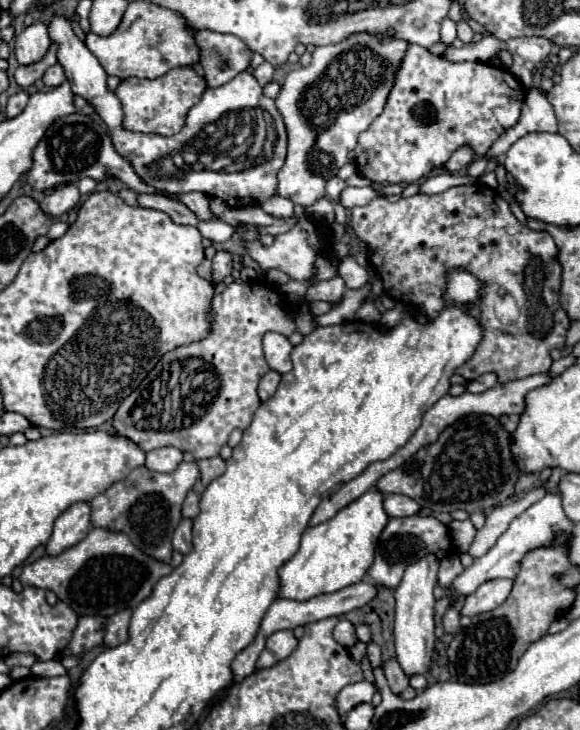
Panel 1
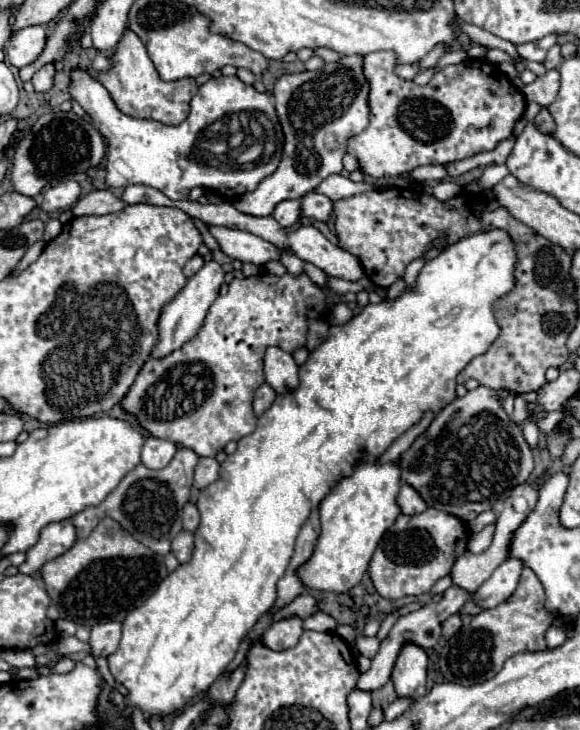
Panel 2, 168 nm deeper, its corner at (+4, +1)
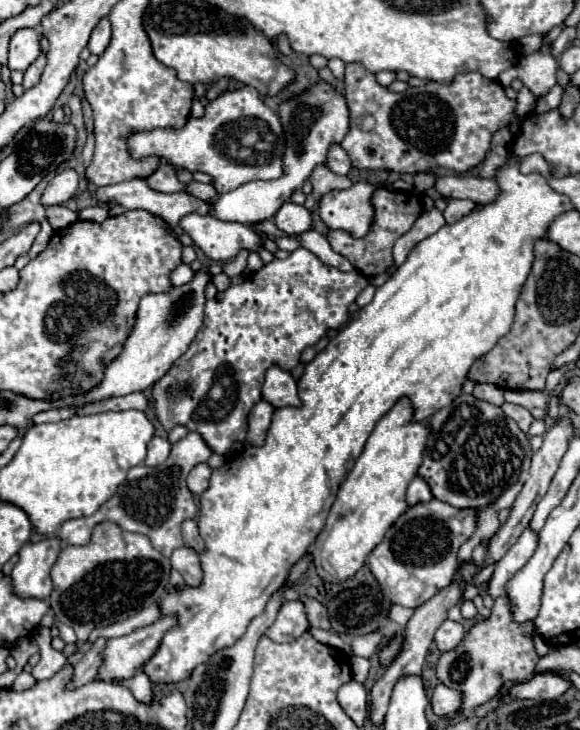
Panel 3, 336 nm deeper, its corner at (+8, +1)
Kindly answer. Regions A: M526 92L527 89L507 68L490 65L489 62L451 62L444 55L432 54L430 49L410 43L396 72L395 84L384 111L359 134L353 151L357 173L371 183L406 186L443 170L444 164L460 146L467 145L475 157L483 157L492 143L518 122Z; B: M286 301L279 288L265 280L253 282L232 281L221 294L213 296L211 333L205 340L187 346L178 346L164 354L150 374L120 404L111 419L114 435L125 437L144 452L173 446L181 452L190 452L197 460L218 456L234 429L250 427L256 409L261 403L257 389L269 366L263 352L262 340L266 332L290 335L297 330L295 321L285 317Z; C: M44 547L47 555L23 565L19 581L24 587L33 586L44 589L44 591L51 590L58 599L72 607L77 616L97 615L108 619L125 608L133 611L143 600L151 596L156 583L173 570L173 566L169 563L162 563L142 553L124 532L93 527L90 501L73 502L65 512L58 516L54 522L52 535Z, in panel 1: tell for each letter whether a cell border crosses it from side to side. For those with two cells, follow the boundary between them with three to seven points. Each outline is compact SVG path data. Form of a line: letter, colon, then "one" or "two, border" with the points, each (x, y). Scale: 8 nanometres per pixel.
A: one
B: one
C: two, border (93, 527), (80, 541), (70, 545), (56, 555), (47, 555)

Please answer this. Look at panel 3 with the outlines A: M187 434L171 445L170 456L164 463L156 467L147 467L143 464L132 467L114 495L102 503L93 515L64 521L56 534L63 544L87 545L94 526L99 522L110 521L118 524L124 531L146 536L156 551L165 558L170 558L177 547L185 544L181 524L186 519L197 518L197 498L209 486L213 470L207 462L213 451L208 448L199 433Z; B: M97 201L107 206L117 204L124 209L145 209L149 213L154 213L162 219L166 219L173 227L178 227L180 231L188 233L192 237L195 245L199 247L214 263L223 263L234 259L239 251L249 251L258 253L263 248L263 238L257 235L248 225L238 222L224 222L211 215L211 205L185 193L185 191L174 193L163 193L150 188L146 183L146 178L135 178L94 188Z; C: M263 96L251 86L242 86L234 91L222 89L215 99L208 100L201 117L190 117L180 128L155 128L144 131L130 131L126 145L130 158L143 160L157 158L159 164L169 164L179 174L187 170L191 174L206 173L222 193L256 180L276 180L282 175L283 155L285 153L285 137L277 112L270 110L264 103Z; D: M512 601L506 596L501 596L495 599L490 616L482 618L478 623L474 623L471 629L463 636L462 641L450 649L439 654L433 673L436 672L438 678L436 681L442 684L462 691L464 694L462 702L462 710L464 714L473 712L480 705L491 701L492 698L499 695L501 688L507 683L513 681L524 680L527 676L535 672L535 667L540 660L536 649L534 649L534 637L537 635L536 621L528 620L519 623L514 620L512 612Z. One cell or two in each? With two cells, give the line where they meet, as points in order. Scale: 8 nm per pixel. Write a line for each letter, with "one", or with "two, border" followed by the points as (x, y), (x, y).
A: two, border (206, 462), (200, 462), (186, 478), (187, 488), (197, 497)
B: two, border (210, 214), (189, 212), (176, 224), (177, 226)
C: one
D: one

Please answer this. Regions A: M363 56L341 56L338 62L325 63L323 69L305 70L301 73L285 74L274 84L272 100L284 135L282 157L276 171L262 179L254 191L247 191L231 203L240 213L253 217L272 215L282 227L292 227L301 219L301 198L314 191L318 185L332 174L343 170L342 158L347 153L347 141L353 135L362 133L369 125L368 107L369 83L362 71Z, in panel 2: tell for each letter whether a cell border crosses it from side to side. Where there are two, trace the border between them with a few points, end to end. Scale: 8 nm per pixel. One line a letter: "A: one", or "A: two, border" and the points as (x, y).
A: two, border (300, 199), (282, 200), (273, 209), (272, 214)

